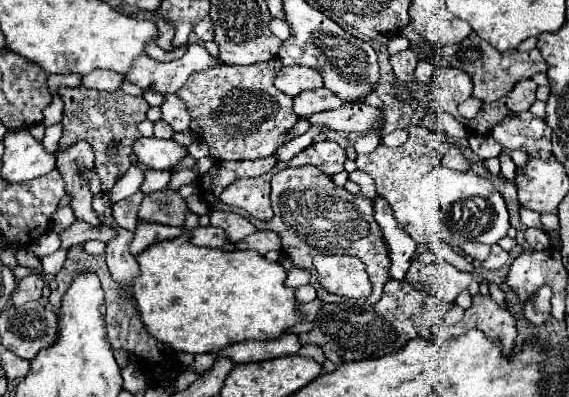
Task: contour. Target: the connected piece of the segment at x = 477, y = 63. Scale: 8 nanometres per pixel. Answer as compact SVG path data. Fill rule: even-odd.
M471 32L463 42L453 44L453 46L443 46L439 48L439 54L455 68L465 70L467 74L471 74L473 78L473 96L477 96L483 102L495 102L499 98L503 98L505 94L509 94L513 90L513 86L523 80L523 78L531 78L533 74L539 72L547 72L547 62L543 60L541 52L537 48L529 50L529 52L519 52L519 50L507 50L507 52L497 52L489 42L481 40L475 32Z

